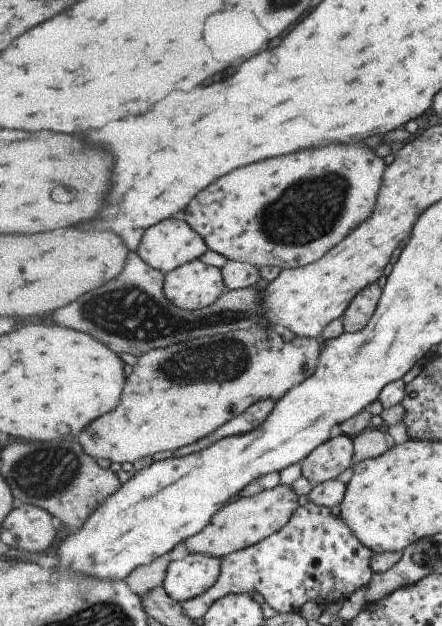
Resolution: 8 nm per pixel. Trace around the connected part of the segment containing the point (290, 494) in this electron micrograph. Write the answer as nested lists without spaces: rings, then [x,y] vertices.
[[[281,484],[273,490],[265,490],[253,496],[240,496],[229,505],[223,506],[212,521],[199,534],[195,534],[186,541],[188,552],[201,552],[211,556],[227,557],[233,552],[249,548],[257,542],[269,538],[272,534],[281,530],[299,507],[297,492],[292,485]]]

